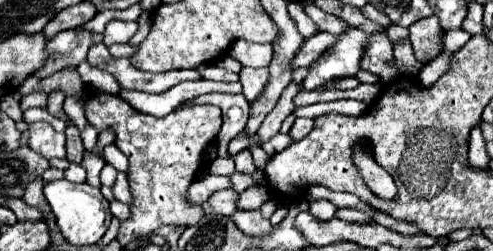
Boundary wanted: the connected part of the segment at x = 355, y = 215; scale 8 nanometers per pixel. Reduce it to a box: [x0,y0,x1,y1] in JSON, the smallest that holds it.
[336,208,372,222]

